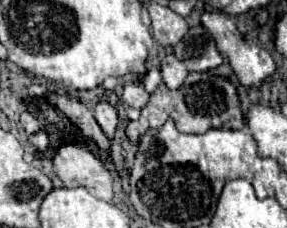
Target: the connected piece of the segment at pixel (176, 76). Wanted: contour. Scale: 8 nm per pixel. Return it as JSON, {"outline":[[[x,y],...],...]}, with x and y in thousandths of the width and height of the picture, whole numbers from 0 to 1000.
{"outline":[[[582,232],[561,268],[561,329],[589,390],[624,390],[638,373],[645,338],[659,329],[659,311],[638,268],[624,268],[603,232]]]}

